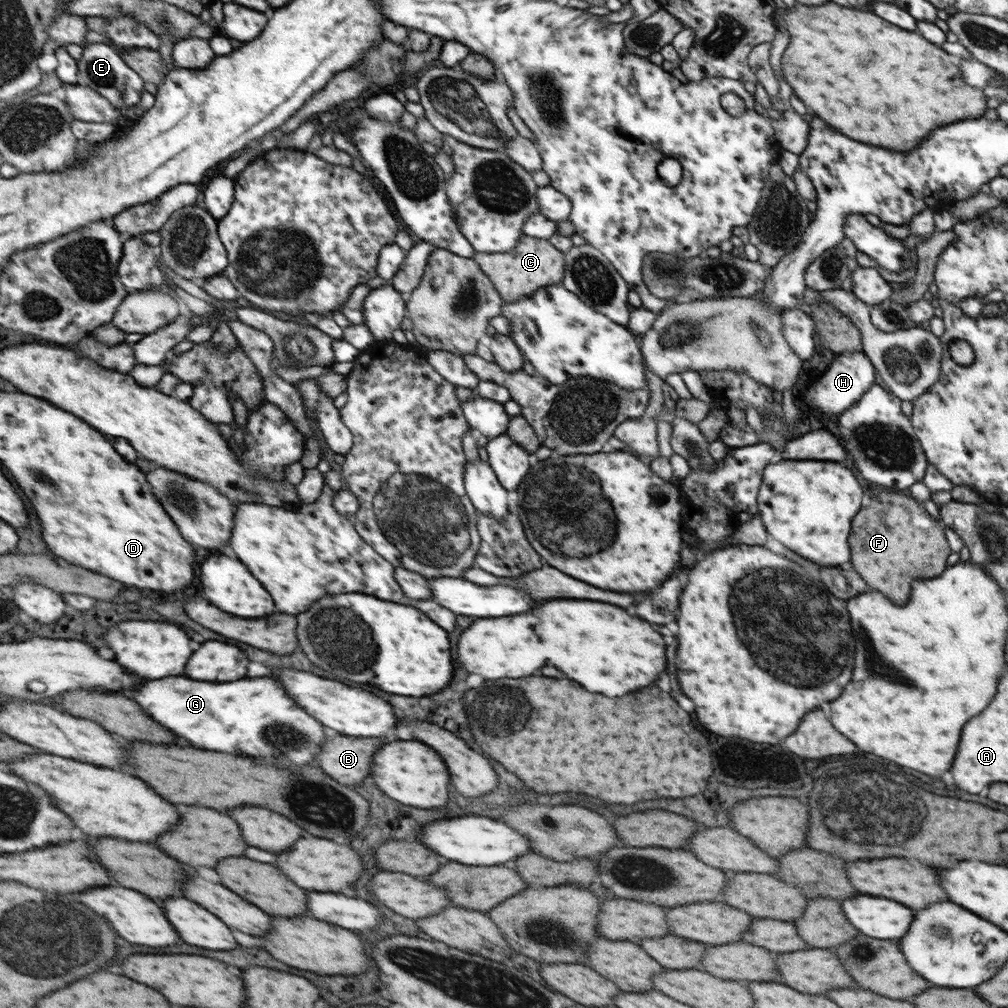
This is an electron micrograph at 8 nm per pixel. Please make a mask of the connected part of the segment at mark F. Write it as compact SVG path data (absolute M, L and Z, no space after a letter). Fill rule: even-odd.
M893 492L871 496L867 506L857 512L849 544L853 544L853 570L869 588L885 592L893 604L905 604L911 580L939 576L949 556L943 526L919 508L915 499Z

